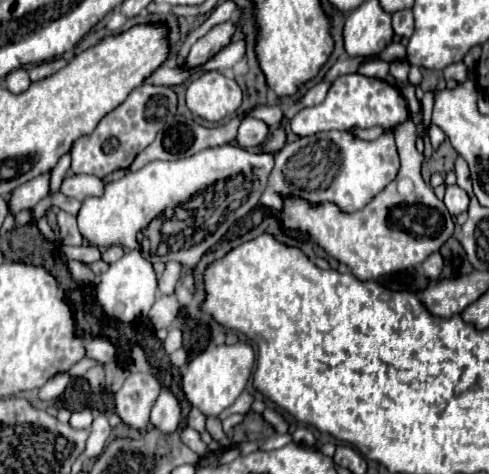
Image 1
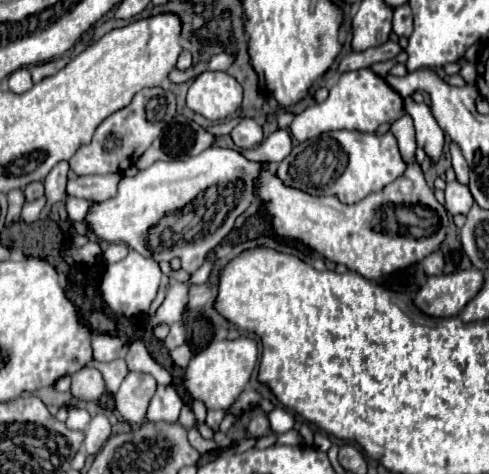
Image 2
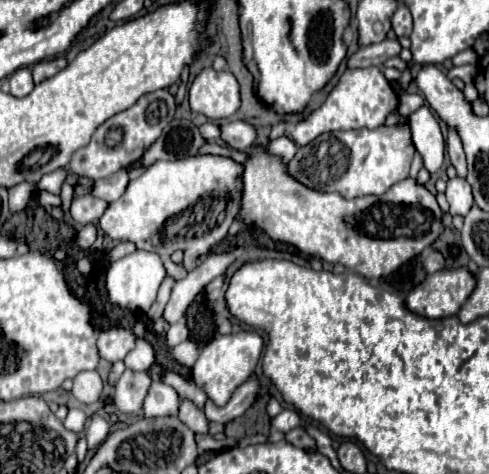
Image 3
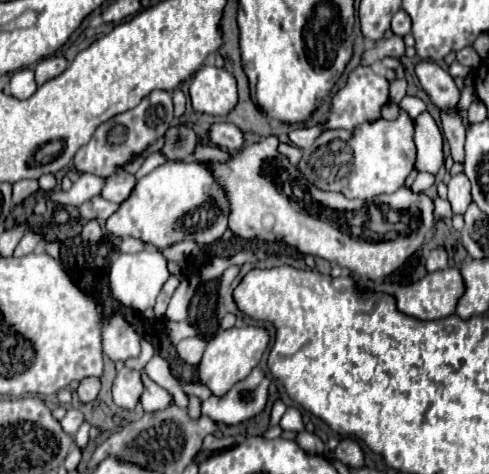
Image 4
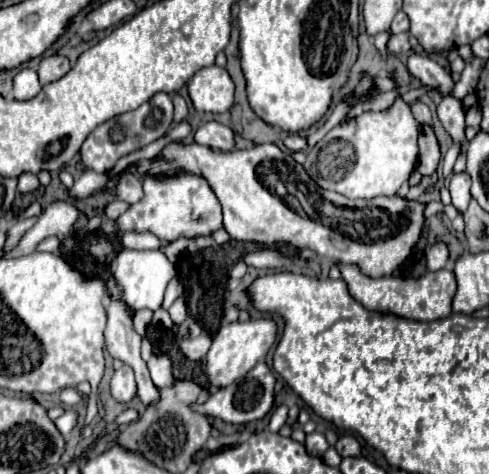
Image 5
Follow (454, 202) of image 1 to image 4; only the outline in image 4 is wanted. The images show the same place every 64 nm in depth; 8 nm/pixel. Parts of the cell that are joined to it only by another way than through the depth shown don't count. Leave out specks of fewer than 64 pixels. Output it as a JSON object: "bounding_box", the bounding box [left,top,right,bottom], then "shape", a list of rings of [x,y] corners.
{"bounding_box":[448,174,472,214],"shape":[[[458,174],[458,176],[450,178],[450,182],[448,182],[448,200],[452,204],[454,214],[464,214],[466,212],[468,204],[472,202],[472,196],[470,196],[468,178],[464,174]]]}

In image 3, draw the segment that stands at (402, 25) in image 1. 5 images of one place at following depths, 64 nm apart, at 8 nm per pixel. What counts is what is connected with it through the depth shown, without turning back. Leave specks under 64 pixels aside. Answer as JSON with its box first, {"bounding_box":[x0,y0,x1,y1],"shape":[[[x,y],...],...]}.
{"bounding_box":[392,4,412,38],"shape":[[[400,4],[398,10],[392,16],[392,30],[398,38],[410,36],[410,32],[412,32],[412,16],[410,16],[410,10],[404,4]]]}

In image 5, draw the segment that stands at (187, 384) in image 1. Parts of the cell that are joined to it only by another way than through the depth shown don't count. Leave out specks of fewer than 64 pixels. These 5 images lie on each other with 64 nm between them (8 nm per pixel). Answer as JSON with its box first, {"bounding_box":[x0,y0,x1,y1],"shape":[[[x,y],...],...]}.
{"bounding_box":[204,318,278,388],"shape":[[[250,318],[246,322],[236,320],[230,324],[224,324],[218,330],[218,334],[212,342],[212,348],[208,350],[206,360],[204,360],[210,384],[222,388],[222,386],[232,384],[236,378],[246,376],[246,372],[252,370],[258,360],[266,358],[268,350],[276,342],[276,336],[278,336],[278,324],[272,318],[256,318],[256,320]]]}

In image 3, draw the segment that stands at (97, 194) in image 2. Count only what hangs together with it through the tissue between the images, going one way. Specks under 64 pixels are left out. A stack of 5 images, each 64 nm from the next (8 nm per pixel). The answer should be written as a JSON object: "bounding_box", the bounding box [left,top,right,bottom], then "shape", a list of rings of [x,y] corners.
{"bounding_box":[92,170,130,202],"shape":[[[120,170],[120,172],[112,174],[112,176],[94,180],[92,196],[98,196],[98,198],[102,198],[106,202],[116,202],[124,194],[124,188],[128,186],[128,182],[130,182],[128,170]]]}

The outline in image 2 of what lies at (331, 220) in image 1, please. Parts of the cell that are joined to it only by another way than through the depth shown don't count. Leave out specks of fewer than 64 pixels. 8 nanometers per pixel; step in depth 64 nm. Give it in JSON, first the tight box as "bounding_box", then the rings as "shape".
{"bounding_box":[254,114,448,280],"shape":[[[404,114],[390,128],[396,138],[408,170],[396,178],[382,192],[368,194],[356,204],[342,204],[336,196],[312,196],[284,184],[274,170],[262,168],[254,180],[254,196],[260,204],[260,214],[266,214],[272,230],[290,240],[298,240],[304,246],[316,250],[324,258],[344,264],[348,270],[358,272],[368,280],[392,274],[414,262],[420,262],[432,254],[446,236],[448,214],[442,204],[434,198],[434,192],[426,186],[420,166],[412,162],[416,140],[414,124],[410,114]]]}

